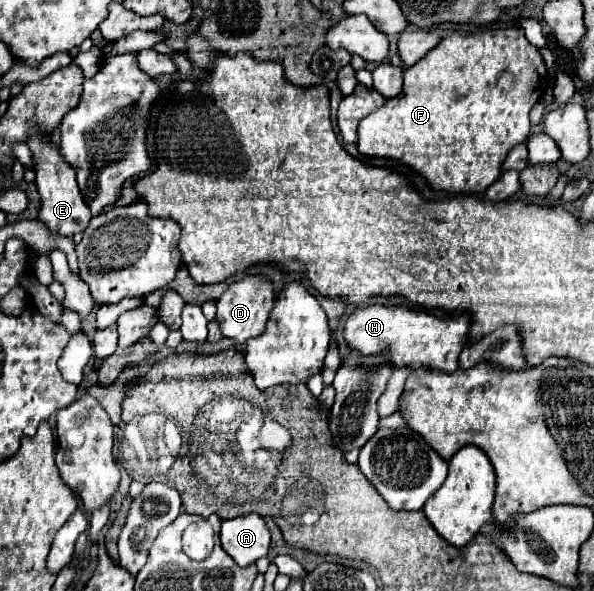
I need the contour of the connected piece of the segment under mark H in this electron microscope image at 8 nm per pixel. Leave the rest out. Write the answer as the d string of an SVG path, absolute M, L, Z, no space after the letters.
M356 307L344 323L344 341L360 355L388 355L388 363L396 369L438 369L454 373L458 369L458 355L466 345L470 317L466 313L450 317L434 317L428 313L410 311L404 307Z

